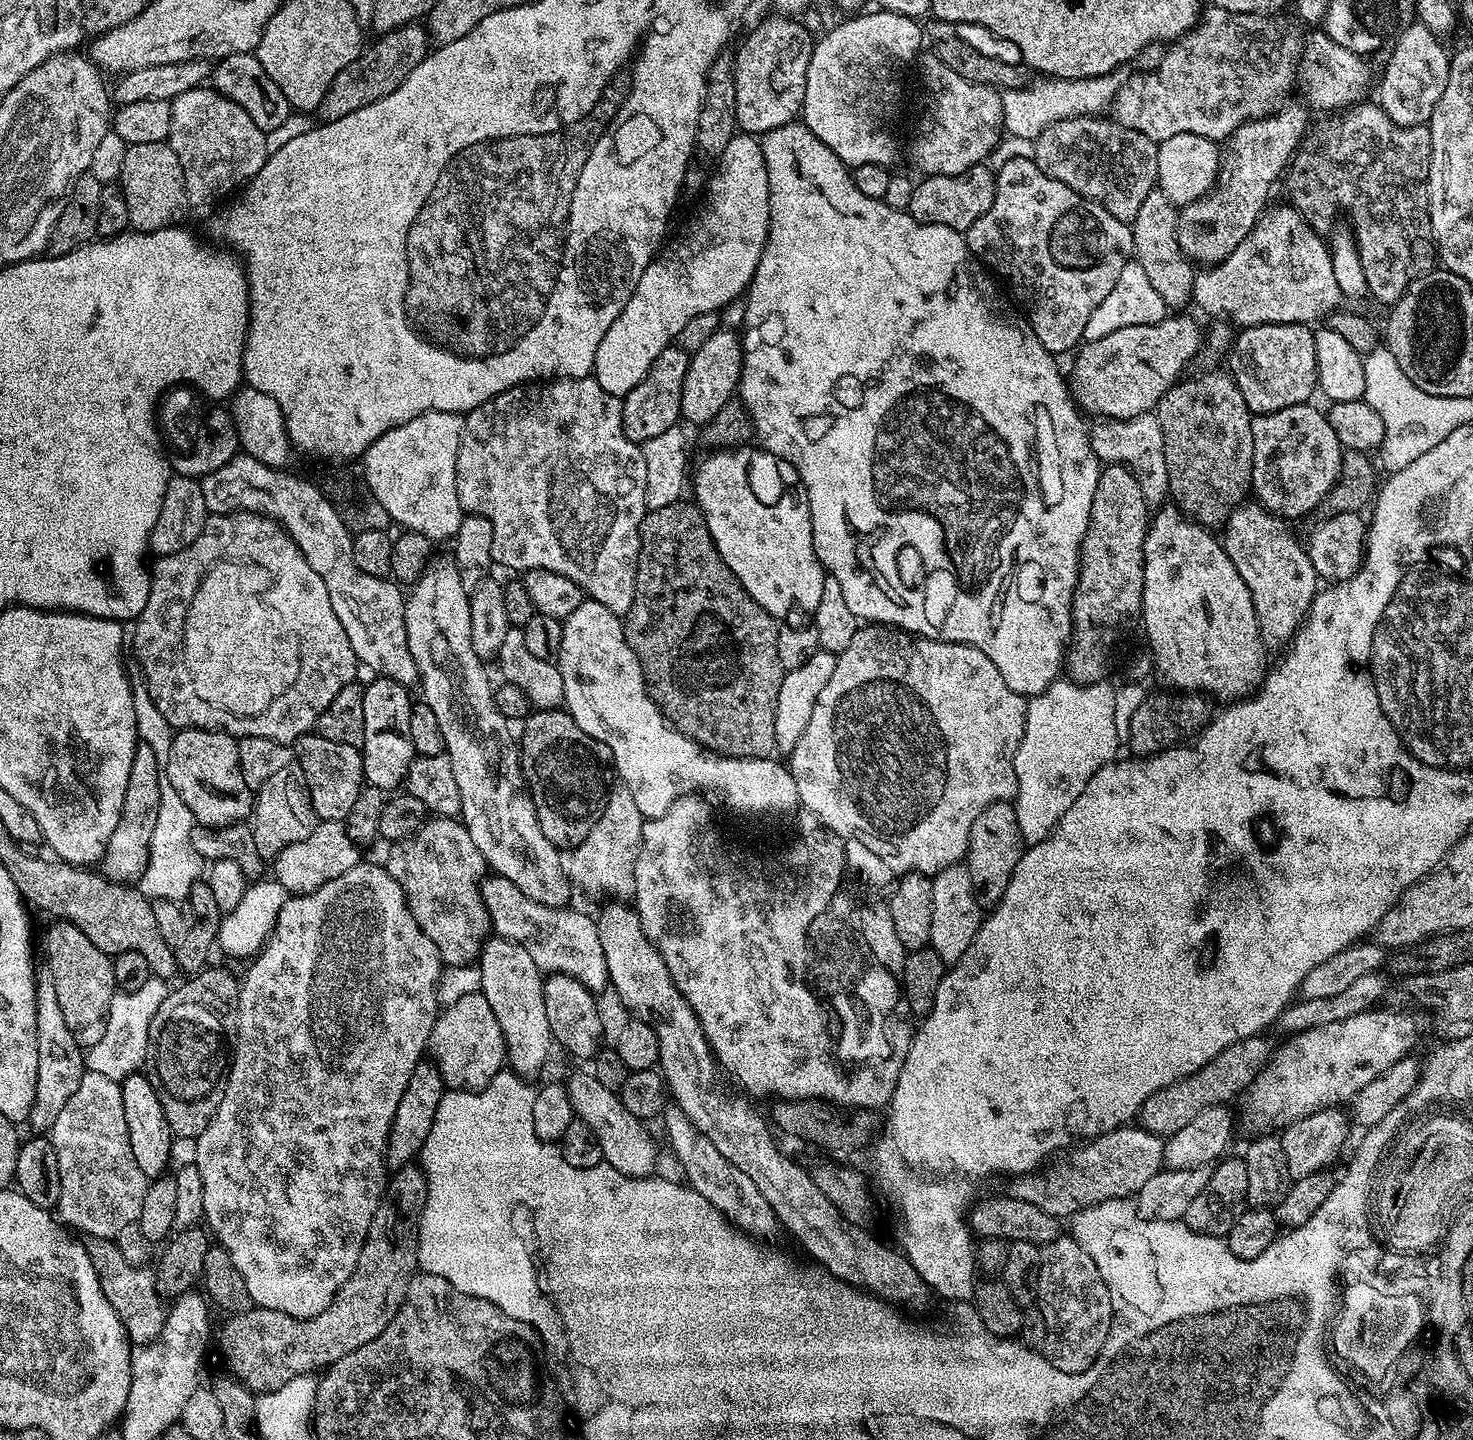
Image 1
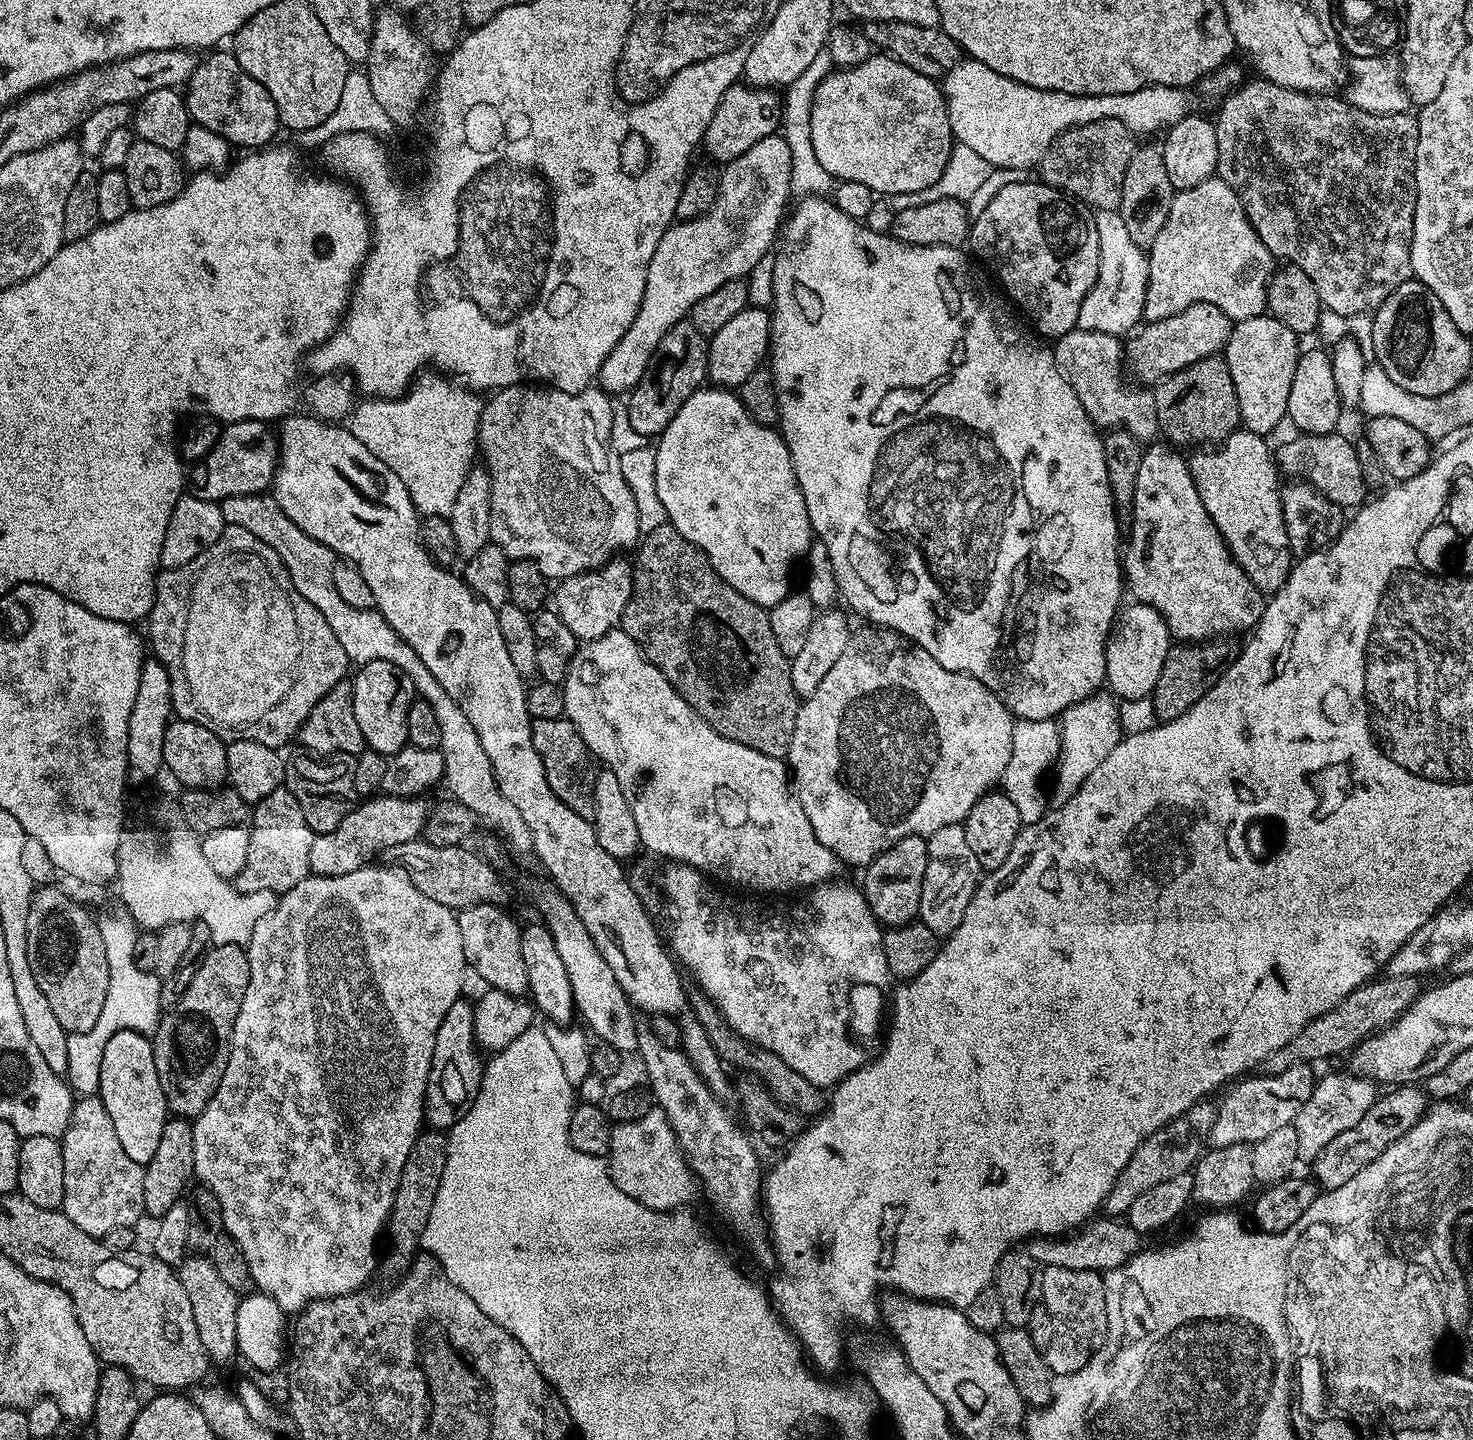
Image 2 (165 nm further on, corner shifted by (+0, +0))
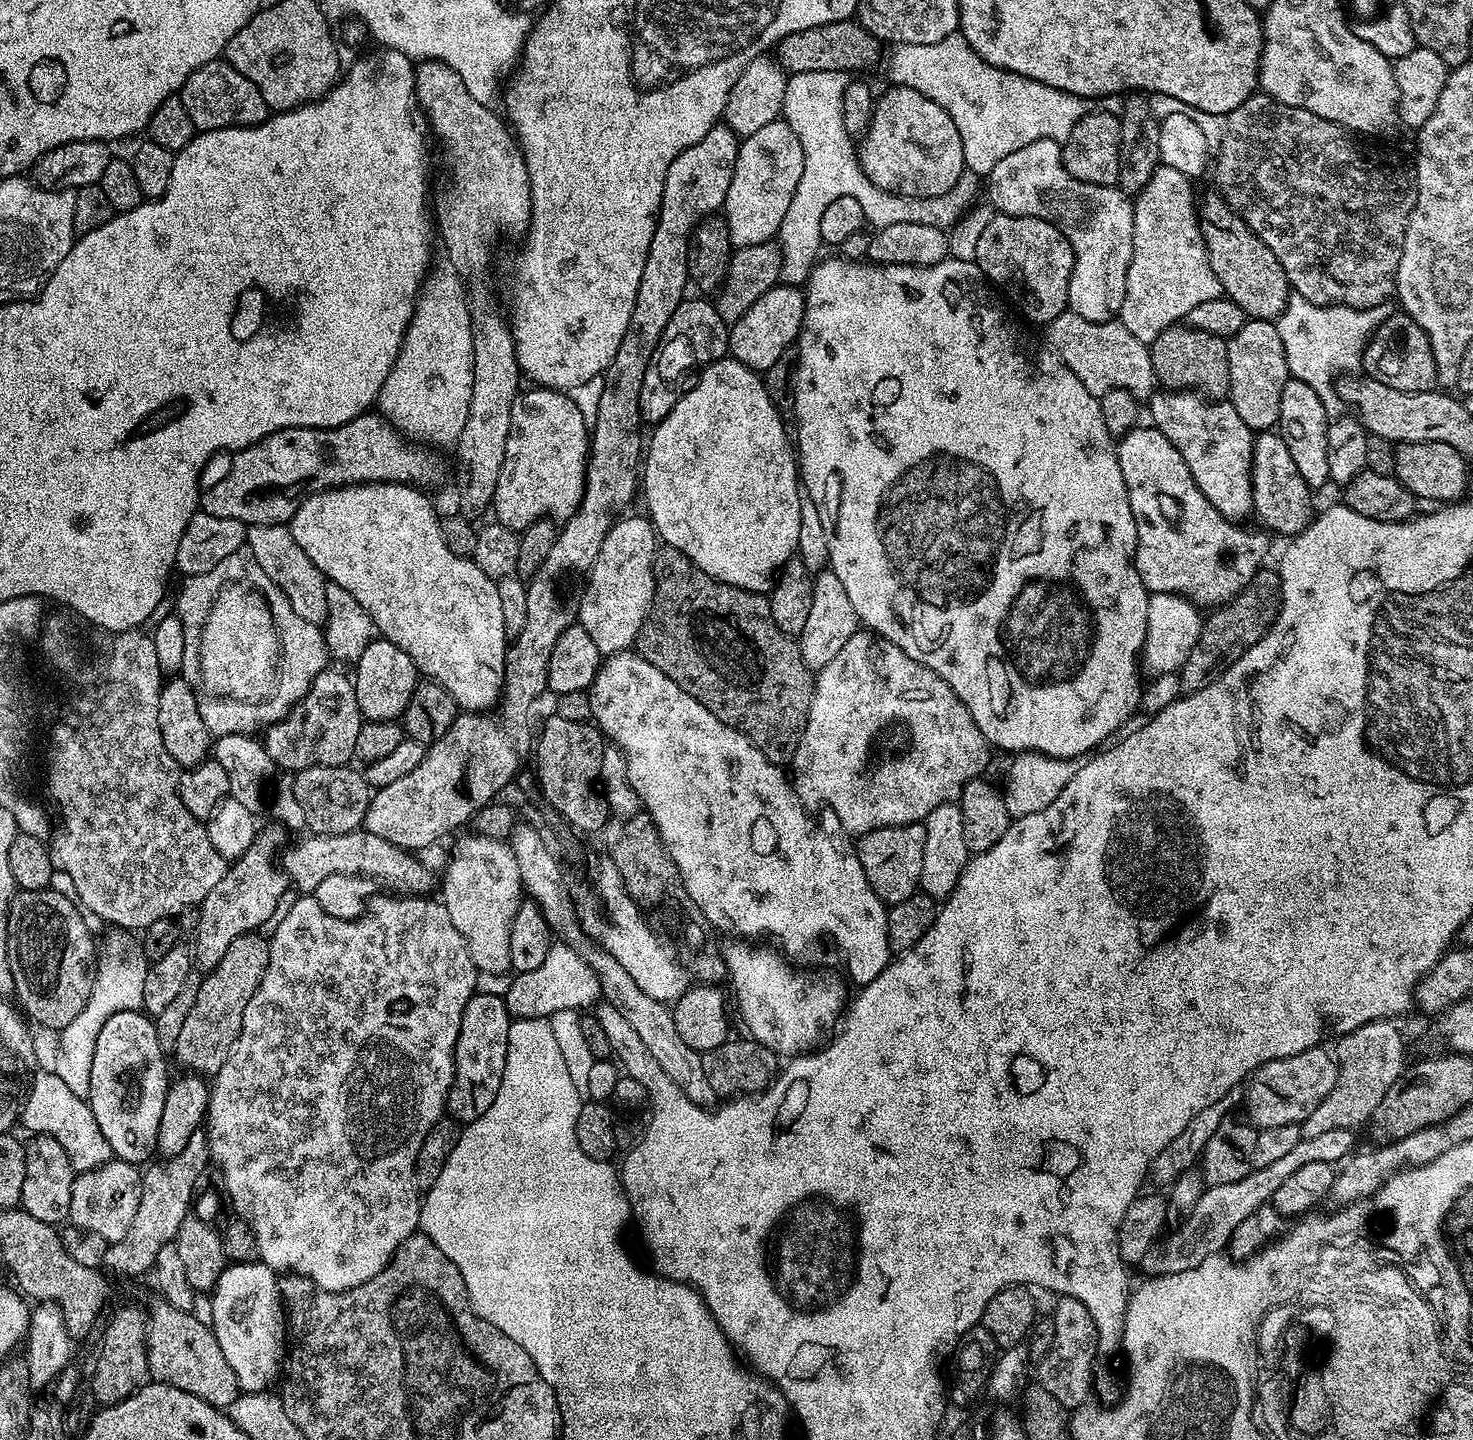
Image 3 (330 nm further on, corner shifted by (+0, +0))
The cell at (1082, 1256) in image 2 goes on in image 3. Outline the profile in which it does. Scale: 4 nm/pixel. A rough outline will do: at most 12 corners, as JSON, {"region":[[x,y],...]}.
{"region":[[1353,1129],[1304,1136],[1274,1166],[1205,1187],[1140,1257],[1149,1277],[1223,1253],[1234,1230],[1306,1162],[1336,1166]]}

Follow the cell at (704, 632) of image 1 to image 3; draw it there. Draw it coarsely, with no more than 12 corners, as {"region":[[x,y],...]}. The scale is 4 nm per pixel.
{"region":[[656,553],[635,651],[791,765],[816,689],[768,596]]}

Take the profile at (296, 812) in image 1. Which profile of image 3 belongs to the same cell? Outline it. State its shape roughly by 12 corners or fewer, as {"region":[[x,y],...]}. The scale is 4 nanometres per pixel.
{"region":[[285,829],[250,850],[199,904],[194,960],[211,970],[263,929],[290,881]]}

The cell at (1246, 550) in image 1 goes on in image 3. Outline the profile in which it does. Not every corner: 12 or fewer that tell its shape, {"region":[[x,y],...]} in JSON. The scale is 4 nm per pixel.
{"region":[[1156,390],[1146,404],[1206,502],[1252,511],[1254,433],[1227,399]]}

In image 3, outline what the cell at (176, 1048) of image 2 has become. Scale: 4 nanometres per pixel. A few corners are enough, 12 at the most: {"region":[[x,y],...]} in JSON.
{"region":[[269,937],[234,938],[203,977],[179,1033],[181,1069],[222,1070]]}

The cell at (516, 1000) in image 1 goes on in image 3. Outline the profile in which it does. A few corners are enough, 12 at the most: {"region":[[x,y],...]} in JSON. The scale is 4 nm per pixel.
{"region":[[505,841],[451,845],[442,902],[477,973],[512,966],[525,895]]}

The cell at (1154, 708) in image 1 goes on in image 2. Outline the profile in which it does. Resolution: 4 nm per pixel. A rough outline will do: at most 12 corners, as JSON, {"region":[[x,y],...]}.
{"region":[[1228,638],[1176,642],[1150,697],[1157,721],[1186,714],[1236,661]]}

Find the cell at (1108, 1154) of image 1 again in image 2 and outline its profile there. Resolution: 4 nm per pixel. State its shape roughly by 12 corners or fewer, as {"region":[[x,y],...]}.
{"region":[[1208,1098],[1147,1136],[1103,1211],[1123,1217],[1158,1182],[1191,1172],[1217,1105]]}

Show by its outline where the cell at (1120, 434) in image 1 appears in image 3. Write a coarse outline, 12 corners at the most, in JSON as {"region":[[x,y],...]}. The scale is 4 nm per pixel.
{"region":[[1070,310],[1047,343],[1097,398],[1157,387],[1152,353],[1119,319]]}

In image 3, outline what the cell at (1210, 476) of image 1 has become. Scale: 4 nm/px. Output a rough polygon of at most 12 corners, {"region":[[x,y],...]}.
{"region":[[1184,322],[1150,346],[1156,383],[1223,400],[1228,340]]}

